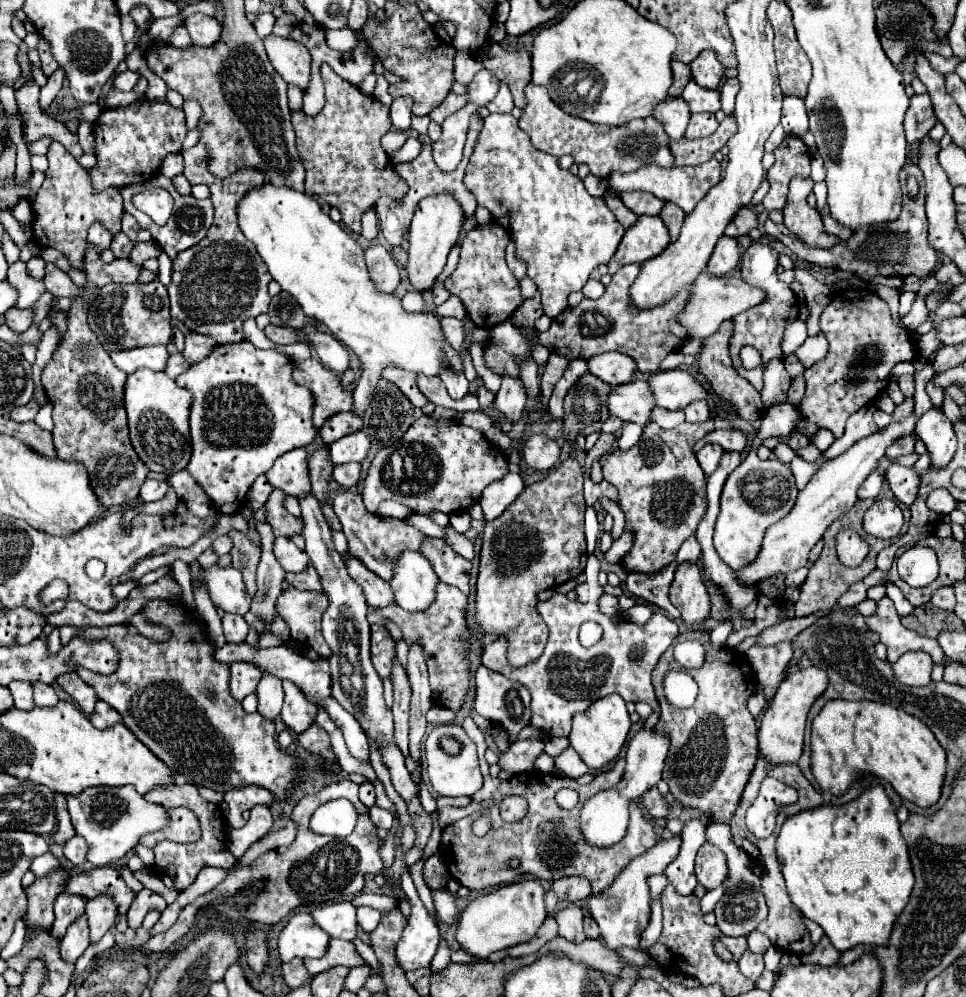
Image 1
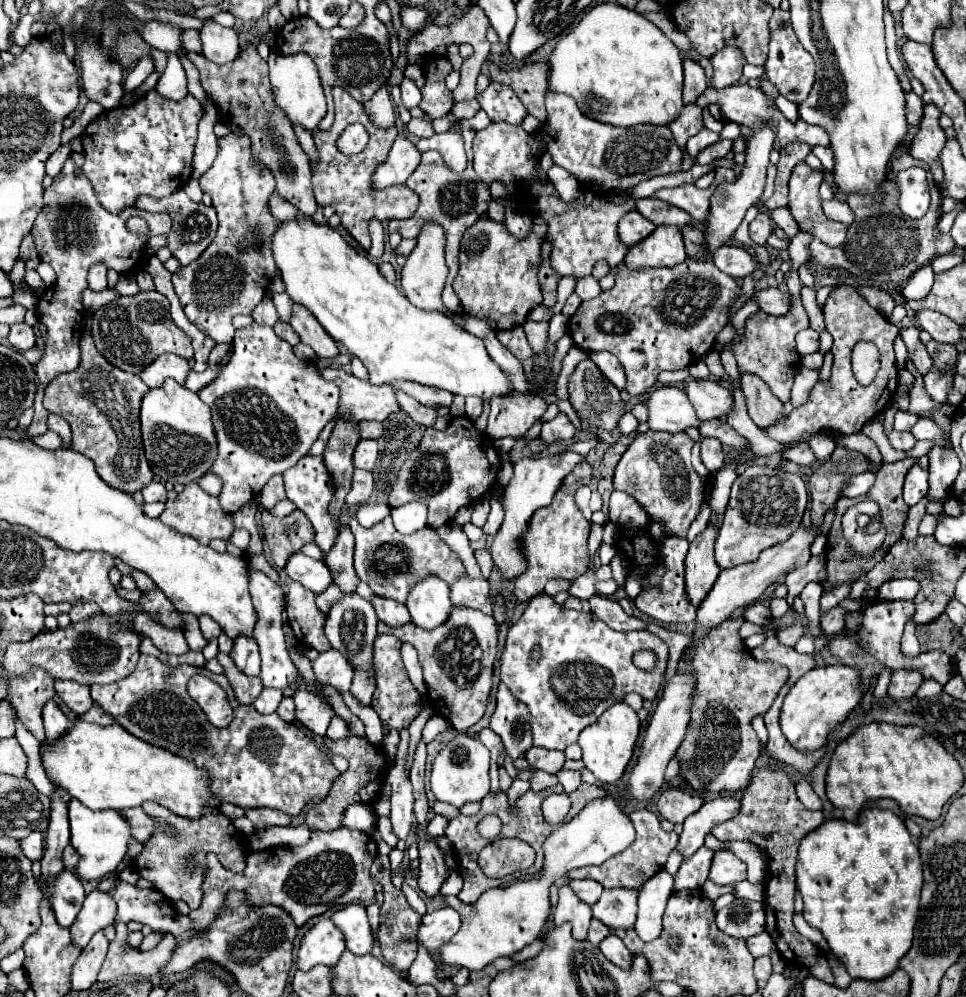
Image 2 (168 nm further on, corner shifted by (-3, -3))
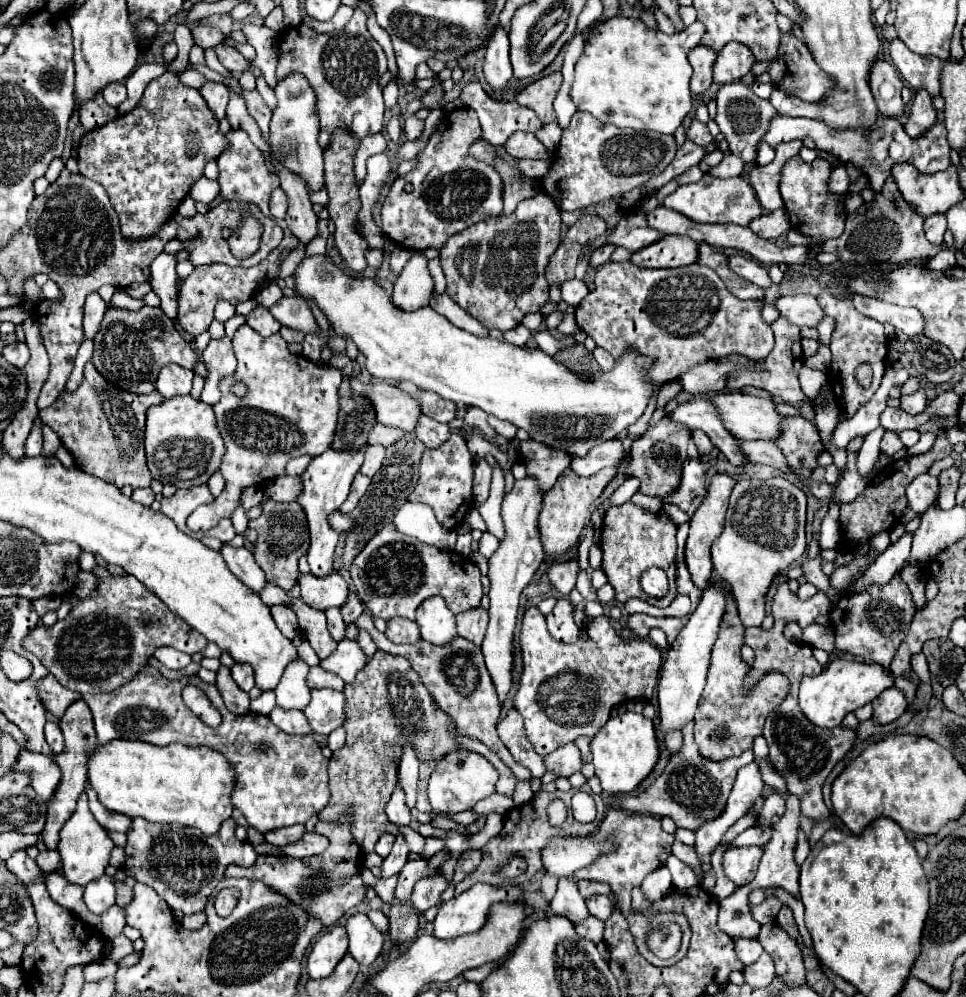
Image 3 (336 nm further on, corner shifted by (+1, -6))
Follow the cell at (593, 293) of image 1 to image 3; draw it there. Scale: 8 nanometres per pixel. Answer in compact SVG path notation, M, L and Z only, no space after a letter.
M567 280L561 284L561 294L563 294L563 300L575 308L589 294L589 288L583 280Z

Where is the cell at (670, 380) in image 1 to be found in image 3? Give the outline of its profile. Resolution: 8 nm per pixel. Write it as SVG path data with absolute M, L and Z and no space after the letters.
M719 392L709 398L723 426L737 440L771 440L779 434L779 414L771 400L757 396Z

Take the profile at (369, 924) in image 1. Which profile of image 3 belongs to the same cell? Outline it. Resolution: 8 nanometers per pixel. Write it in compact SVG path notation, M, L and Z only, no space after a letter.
M369 910L367 916L369 916L369 920L377 926L379 932L383 932L383 934L387 932L387 916L385 916L381 910Z

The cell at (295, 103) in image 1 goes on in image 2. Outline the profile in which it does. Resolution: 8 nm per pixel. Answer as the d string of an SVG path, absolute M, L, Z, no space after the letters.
M295 131L295 133L297 133L297 139L299 139L299 145L301 145L301 147L303 147L303 151L307 153L309 161L311 161L311 163L317 163L319 155L317 155L317 151L315 151L313 137L311 137L311 135L307 135L305 131Z

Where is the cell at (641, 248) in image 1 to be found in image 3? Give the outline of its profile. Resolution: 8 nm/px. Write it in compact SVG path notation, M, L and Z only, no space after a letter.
M663 236L661 242L633 252L631 262L639 268L679 268L697 260L697 244L683 236Z

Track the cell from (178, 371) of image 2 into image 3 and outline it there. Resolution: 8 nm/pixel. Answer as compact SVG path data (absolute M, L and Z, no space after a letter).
M167 364L167 366L163 366L163 370L159 370L155 390L159 394L163 394L163 398L173 398L177 394L189 394L191 380L193 380L191 370L175 366L175 364Z

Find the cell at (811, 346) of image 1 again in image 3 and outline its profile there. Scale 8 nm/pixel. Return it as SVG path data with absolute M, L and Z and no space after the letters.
M803 364L801 370L799 370L799 382L801 382L801 390L805 392L805 396L813 400L817 396L819 388L827 382L827 376L823 372L813 370L813 368L809 368L809 366Z

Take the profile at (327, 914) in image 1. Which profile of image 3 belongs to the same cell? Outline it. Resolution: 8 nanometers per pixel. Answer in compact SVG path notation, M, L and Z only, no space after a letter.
M361 912L349 916L345 922L345 928L349 934L349 954L361 966L373 964L383 948L383 934L375 930L367 914L361 914Z

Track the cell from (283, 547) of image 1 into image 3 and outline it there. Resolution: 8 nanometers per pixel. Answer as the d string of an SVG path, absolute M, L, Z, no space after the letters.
M333 570L327 578L313 578L313 574L299 572L297 584L301 588L301 598L313 608L327 610L333 606L343 606L347 602L347 582Z

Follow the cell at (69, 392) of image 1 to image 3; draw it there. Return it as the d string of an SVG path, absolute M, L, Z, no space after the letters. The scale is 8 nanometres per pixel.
M93 362L85 364L85 378L81 386L73 392L63 390L59 398L47 410L39 410L39 418L35 428L31 430L26 442L27 456L39 456L43 450L41 424L49 424L61 438L63 446L73 454L75 464L117 488L131 484L133 488L149 486L151 472L145 464L143 450L143 434L145 434L145 412L149 406L163 402L159 392L151 394L131 394L127 390L119 390L111 386L93 366Z

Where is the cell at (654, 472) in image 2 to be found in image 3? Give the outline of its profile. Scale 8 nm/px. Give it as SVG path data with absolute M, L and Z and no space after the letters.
M661 418L651 430L647 430L643 436L639 436L633 442L633 446L629 450L629 458L627 458L627 476L639 478L641 494L663 500L679 488L681 474L683 474L683 462L687 458L689 436L691 436L691 432L685 426L679 426L679 424L671 422L669 418Z

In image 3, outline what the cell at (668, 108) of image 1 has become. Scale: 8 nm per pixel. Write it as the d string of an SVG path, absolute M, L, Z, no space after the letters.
M691 118L691 124L689 124L689 128L687 128L685 134L687 134L689 140L693 140L699 146L709 146L711 140L713 140L713 136L707 130L707 126L703 122L699 122L697 118Z

